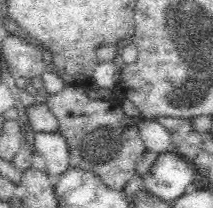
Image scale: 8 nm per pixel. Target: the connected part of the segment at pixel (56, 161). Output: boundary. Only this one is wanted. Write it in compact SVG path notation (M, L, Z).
M35 132L35 149L45 156L47 171L51 176L59 177L69 170L71 151L61 133Z

